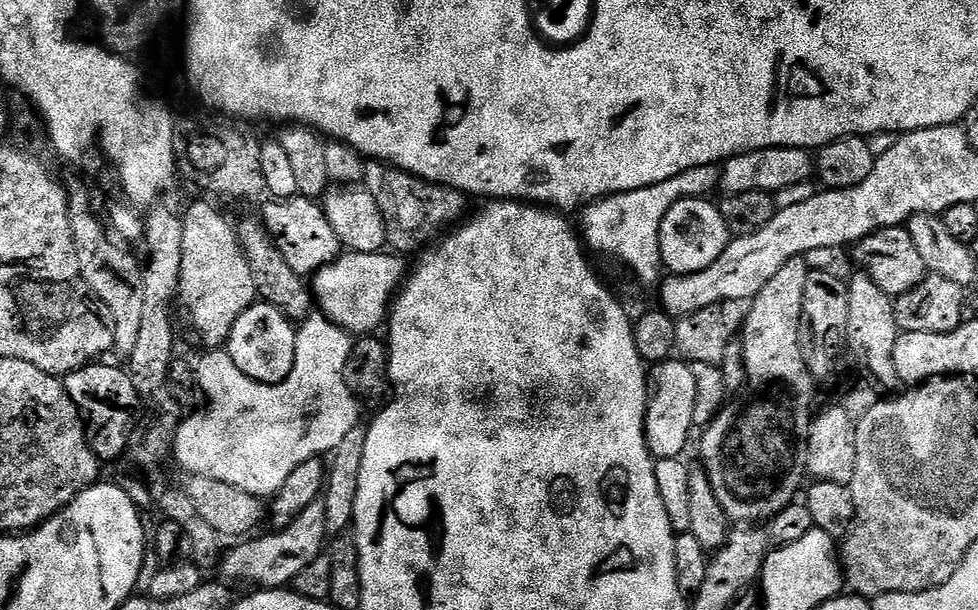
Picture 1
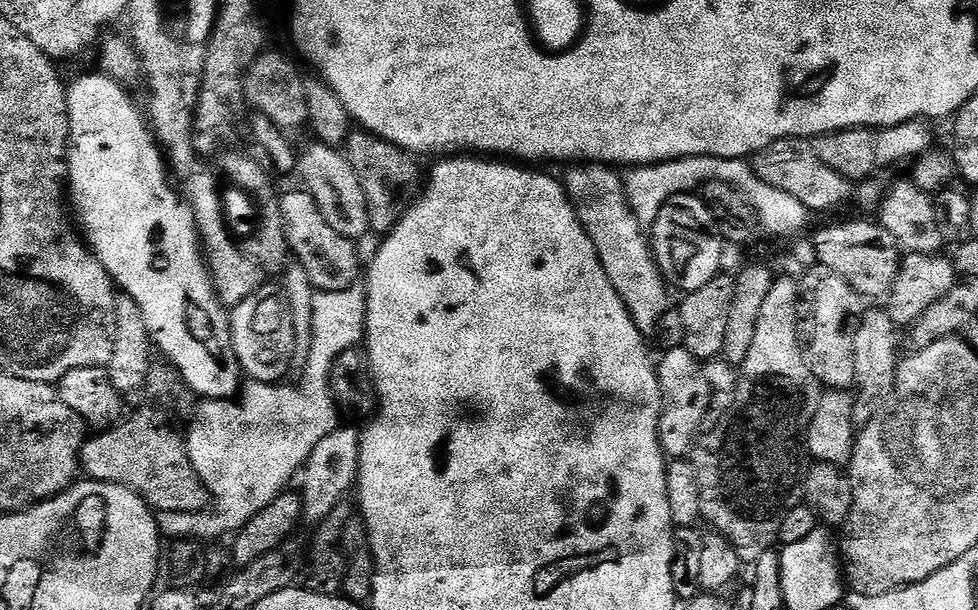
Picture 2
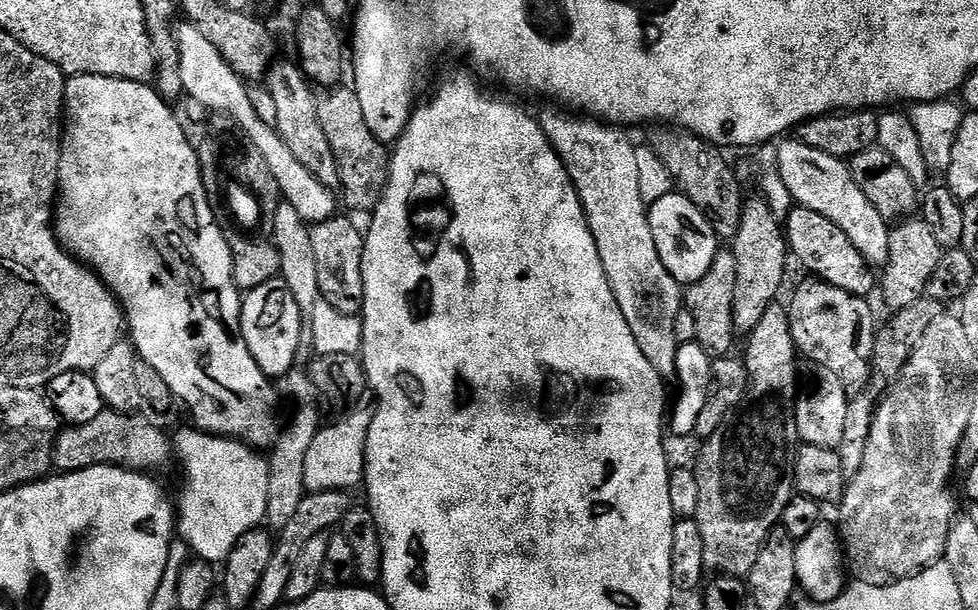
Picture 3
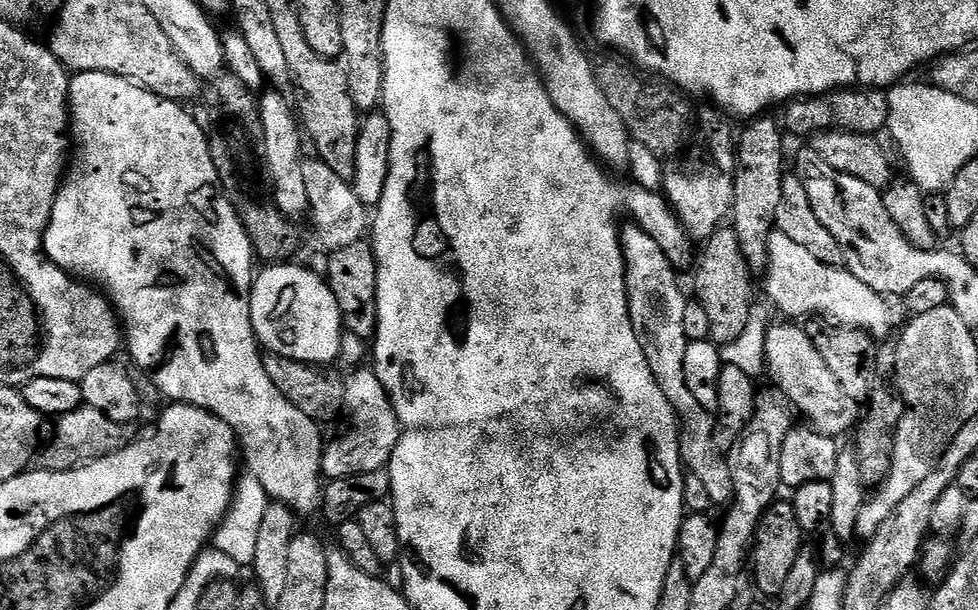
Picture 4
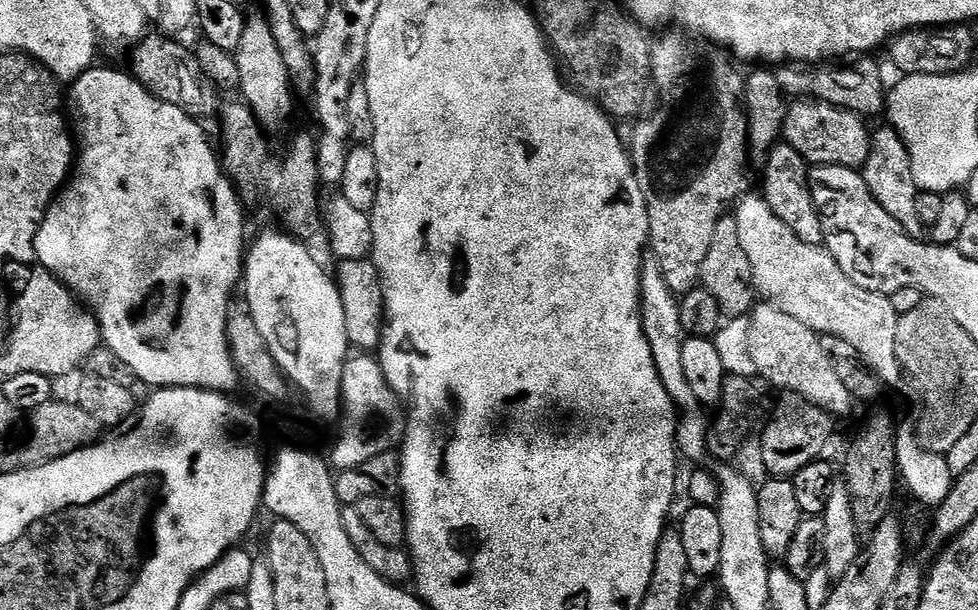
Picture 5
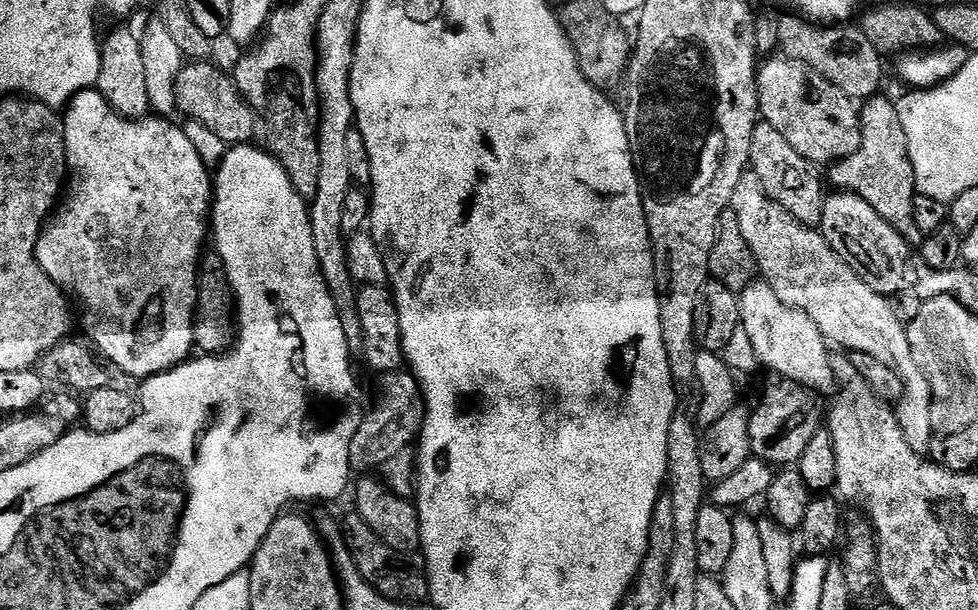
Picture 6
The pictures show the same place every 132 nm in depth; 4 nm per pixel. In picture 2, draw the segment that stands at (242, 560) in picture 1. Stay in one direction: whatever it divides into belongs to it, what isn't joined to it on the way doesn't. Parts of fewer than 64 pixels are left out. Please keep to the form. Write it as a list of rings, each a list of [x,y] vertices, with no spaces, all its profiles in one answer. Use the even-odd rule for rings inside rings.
[[[337,426],[333,432],[326,434],[318,446],[310,454],[308,463],[302,469],[304,476],[304,488],[302,487],[302,499],[304,502],[305,521],[309,520],[312,526],[320,524],[328,515],[345,501],[348,491],[353,491],[360,471],[360,437],[359,431],[352,428]]]

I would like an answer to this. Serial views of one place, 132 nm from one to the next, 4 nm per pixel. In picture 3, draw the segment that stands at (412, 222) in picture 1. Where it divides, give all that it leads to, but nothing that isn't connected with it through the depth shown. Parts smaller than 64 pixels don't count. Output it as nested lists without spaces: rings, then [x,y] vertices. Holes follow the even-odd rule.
[[[337,86],[318,100],[318,120],[322,122],[322,130],[326,139],[330,141],[330,150],[337,158],[340,167],[340,186],[344,190],[342,200],[349,204],[356,212],[371,213],[384,197],[384,189],[388,187],[388,173],[390,171],[390,148],[385,141],[379,140],[370,130],[368,116],[362,114],[362,102],[358,102],[358,94],[348,86]]]

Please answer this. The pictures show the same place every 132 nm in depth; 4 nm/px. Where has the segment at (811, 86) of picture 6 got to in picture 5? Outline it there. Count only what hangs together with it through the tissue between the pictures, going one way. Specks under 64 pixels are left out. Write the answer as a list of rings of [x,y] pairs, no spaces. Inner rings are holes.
[[[811,98],[797,99],[787,107],[783,139],[791,148],[798,150],[809,165],[863,169],[873,149],[872,132],[864,125],[867,124],[865,117]]]

